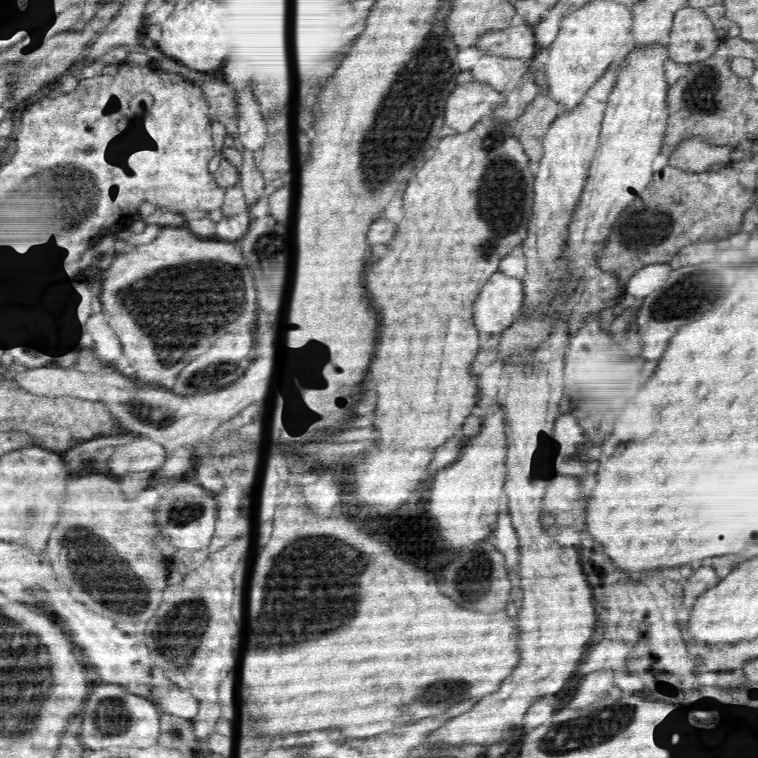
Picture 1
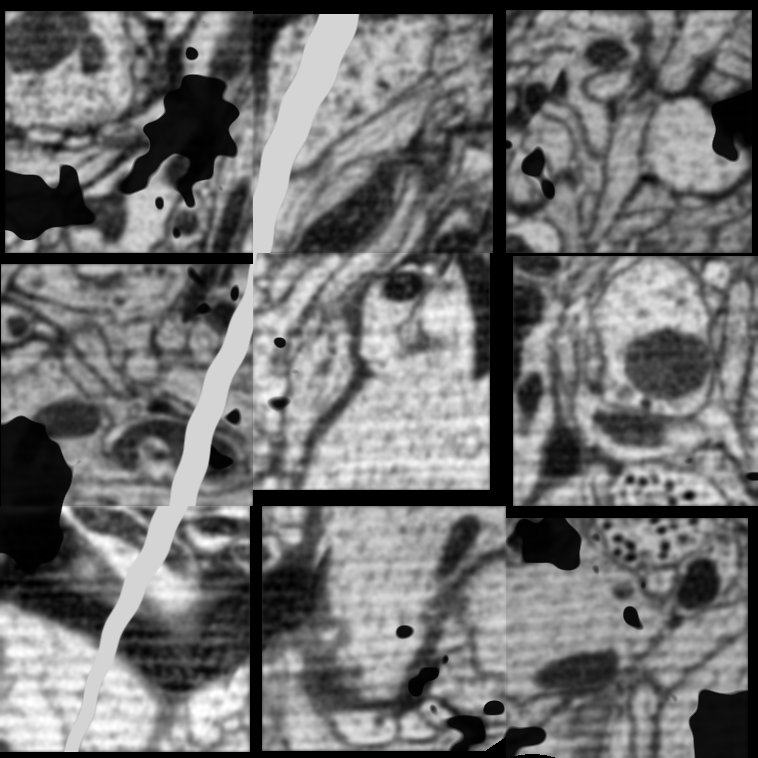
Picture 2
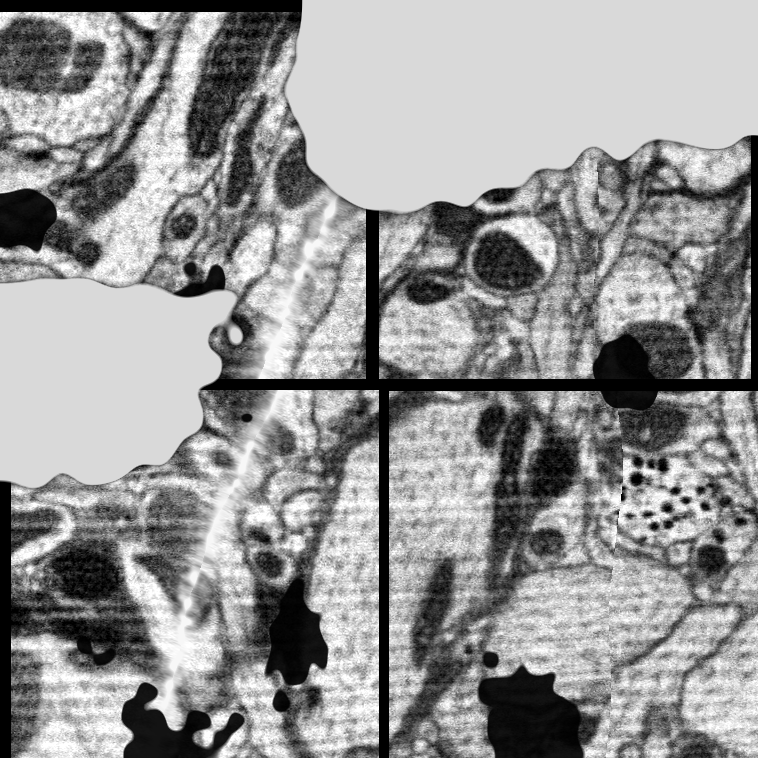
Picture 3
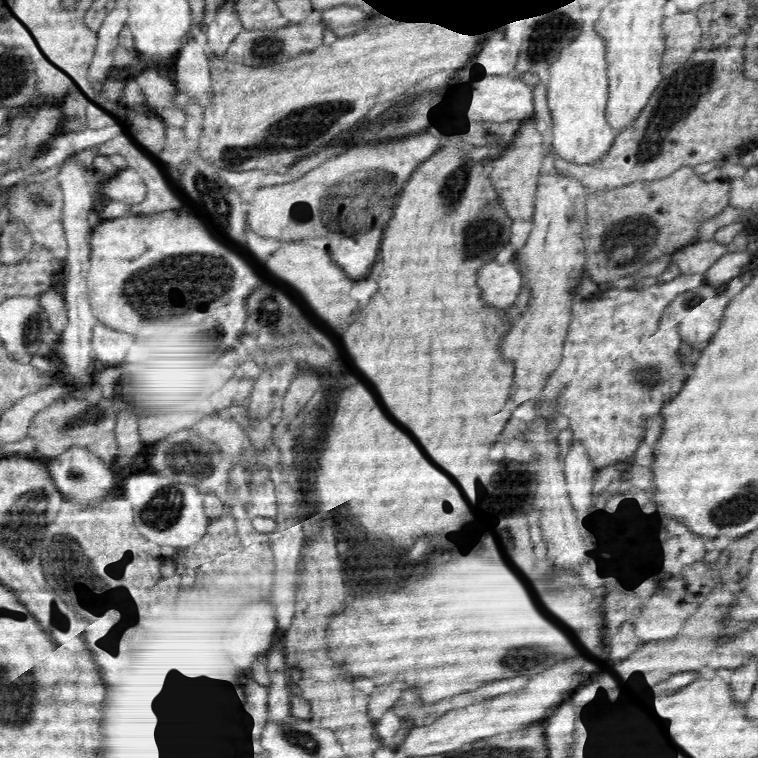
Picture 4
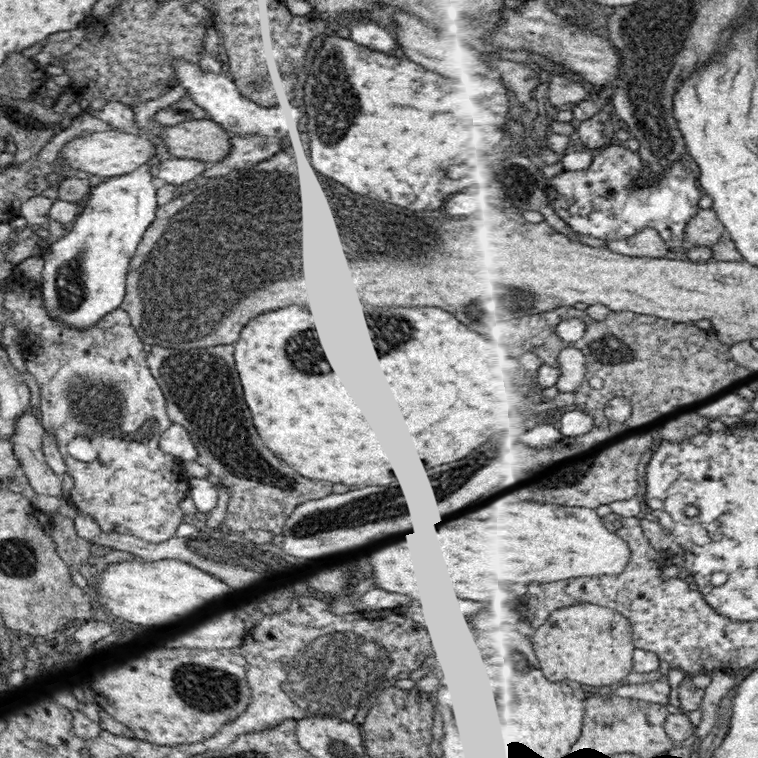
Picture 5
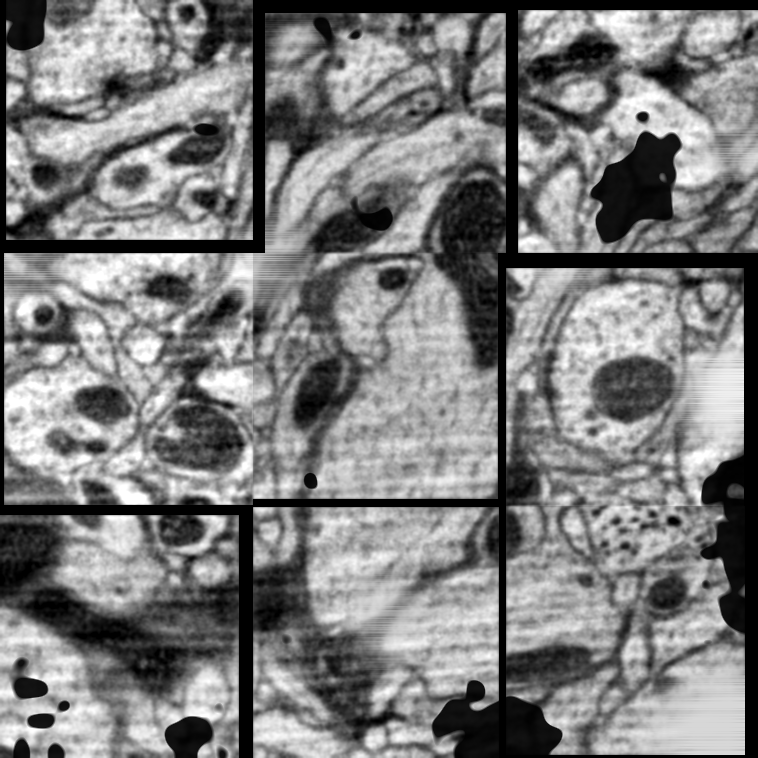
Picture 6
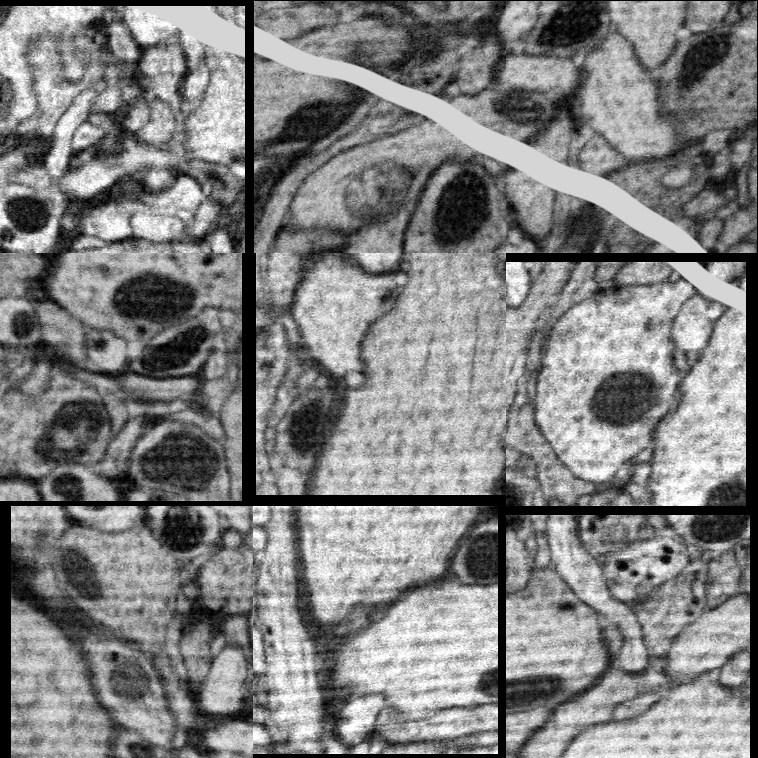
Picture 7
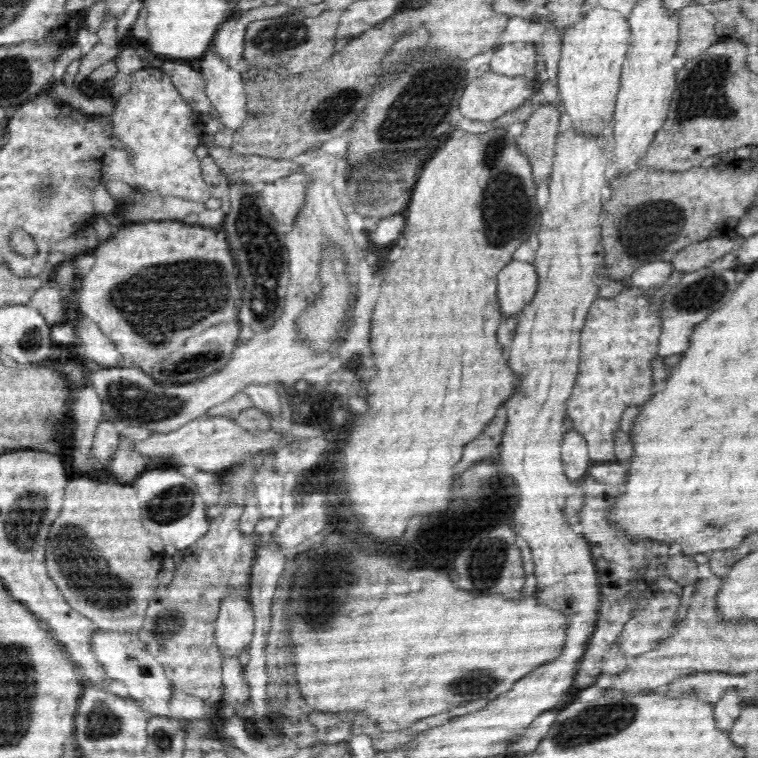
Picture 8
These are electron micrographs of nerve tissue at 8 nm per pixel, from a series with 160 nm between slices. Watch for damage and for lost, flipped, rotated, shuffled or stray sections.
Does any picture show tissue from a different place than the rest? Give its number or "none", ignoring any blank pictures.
5

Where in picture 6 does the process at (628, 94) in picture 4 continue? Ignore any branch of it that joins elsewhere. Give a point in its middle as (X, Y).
(648, 29)

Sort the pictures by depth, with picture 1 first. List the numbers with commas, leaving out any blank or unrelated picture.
1, 8, 4, 7, 6, 2, 3

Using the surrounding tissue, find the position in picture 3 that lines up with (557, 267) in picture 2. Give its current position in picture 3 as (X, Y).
(535, 279)

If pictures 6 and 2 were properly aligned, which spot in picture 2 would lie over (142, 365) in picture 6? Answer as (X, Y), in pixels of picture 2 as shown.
(118, 383)

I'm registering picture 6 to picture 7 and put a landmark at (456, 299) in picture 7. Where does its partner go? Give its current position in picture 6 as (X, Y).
(453, 288)

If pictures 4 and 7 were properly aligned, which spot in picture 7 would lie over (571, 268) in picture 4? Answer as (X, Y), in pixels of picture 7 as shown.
(574, 272)

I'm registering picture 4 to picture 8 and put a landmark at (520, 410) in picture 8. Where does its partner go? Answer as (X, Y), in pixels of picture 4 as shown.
(524, 411)

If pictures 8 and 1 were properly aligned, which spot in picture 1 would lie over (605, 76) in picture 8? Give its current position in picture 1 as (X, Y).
(600, 76)

